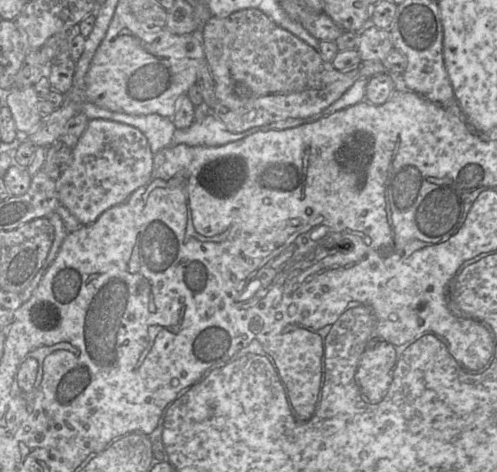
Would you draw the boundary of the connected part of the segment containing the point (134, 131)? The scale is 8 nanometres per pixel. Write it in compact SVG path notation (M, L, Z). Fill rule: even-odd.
M99 118L91 119L88 121L87 127L83 132L83 134L81 135L81 137L79 138L77 145L73 148L73 159L71 164L68 167L62 169L60 177L56 181L56 189L58 192L58 199L60 205L66 207L69 210L69 212L81 224L90 225L91 223L95 222L98 219L98 217L105 211L125 201L134 191L136 191L138 188L142 187L148 182L148 180L151 178L154 172L153 160L154 155L151 151L147 138L139 129L112 120L99 119Z

